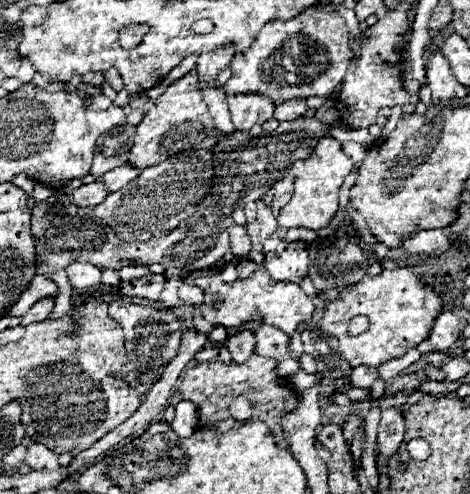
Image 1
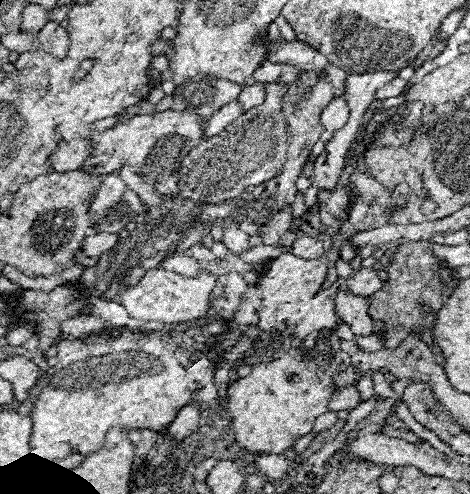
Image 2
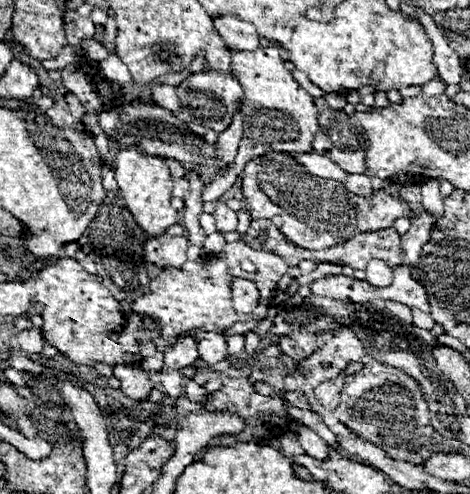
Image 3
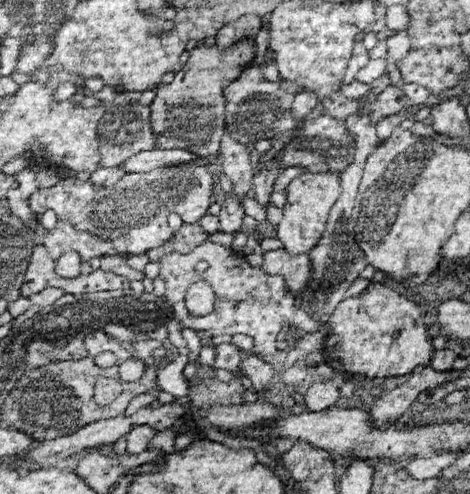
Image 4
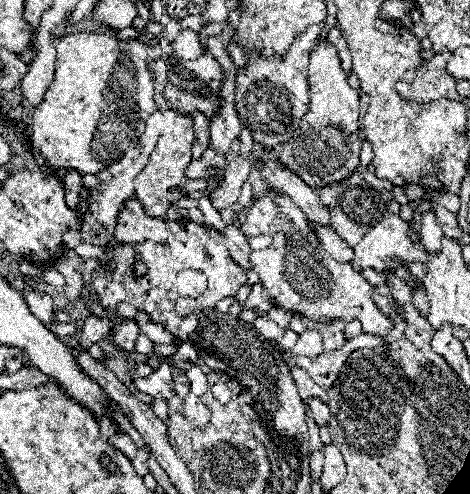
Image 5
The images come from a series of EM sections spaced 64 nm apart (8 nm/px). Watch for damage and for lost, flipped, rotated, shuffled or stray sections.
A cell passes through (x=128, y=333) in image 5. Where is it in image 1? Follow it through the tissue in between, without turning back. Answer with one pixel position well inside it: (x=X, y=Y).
(x=240, y=345)

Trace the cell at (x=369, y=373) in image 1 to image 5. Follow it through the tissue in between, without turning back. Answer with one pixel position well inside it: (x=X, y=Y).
(x=41, y=306)

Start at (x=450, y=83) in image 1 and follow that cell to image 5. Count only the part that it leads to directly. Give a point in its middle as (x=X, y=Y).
(x=117, y=12)

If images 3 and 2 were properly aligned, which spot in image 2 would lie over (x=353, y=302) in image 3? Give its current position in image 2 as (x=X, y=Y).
(x=352, y=149)

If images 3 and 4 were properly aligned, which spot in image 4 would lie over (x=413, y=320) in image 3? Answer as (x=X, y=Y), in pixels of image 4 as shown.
(x=29, y=307)

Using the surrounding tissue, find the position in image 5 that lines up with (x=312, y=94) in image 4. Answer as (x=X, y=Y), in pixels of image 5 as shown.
(x=242, y=56)

